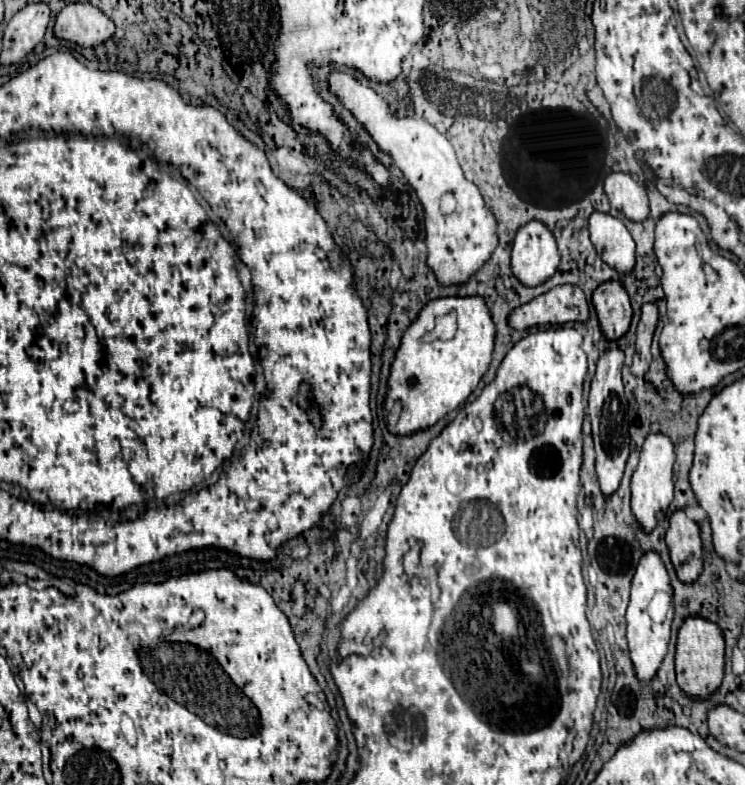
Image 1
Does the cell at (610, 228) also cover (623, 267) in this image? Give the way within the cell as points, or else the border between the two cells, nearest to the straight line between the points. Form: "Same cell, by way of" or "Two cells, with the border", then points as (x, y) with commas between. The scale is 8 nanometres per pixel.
Same cell, by way of (618, 248)

